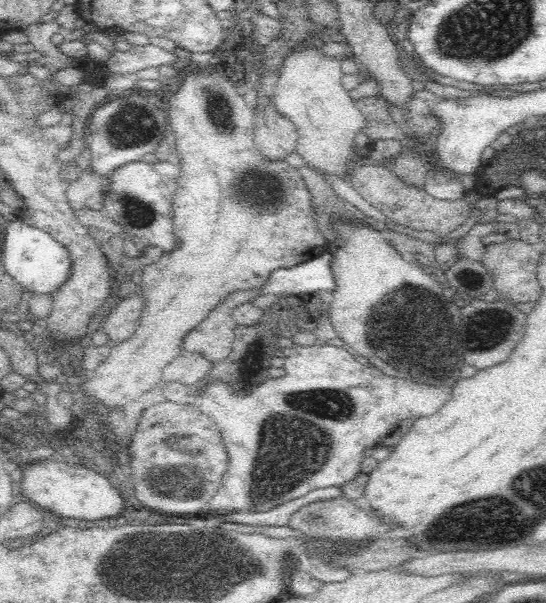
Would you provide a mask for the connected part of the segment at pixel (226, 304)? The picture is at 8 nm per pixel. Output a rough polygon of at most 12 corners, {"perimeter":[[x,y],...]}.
{"perimeter":[[258,295],[226,296],[182,338],[210,363],[230,357],[238,326],[231,311]]}

